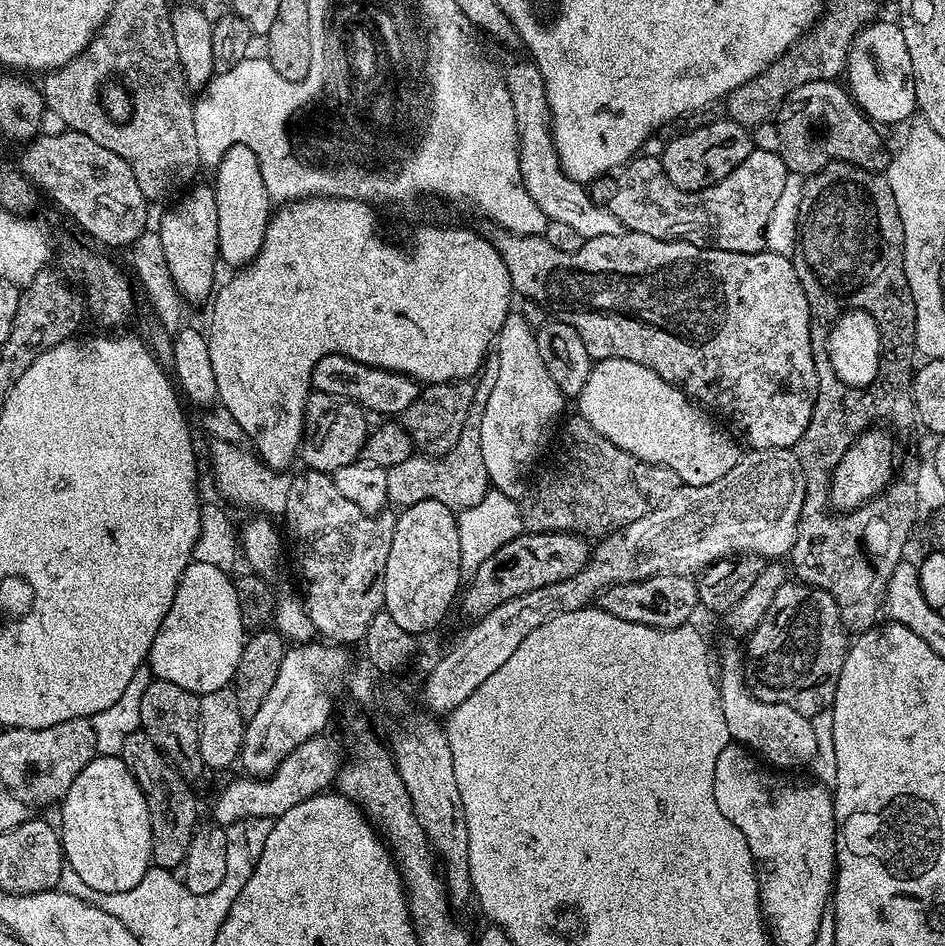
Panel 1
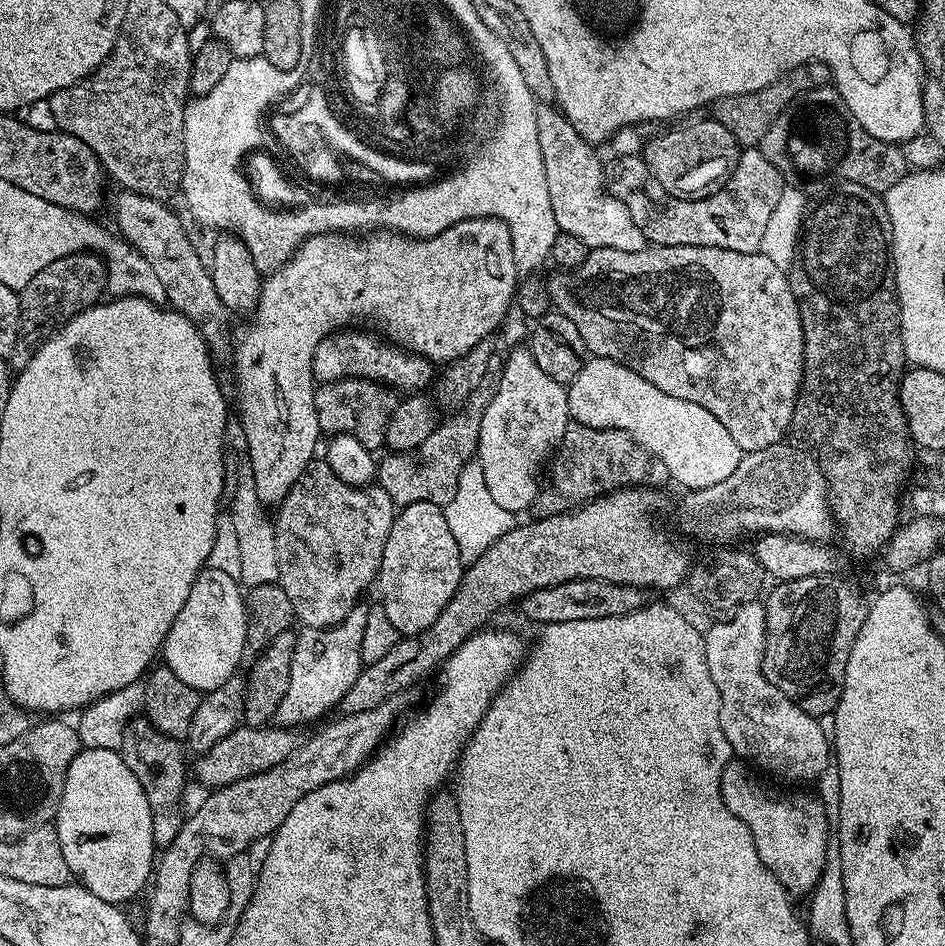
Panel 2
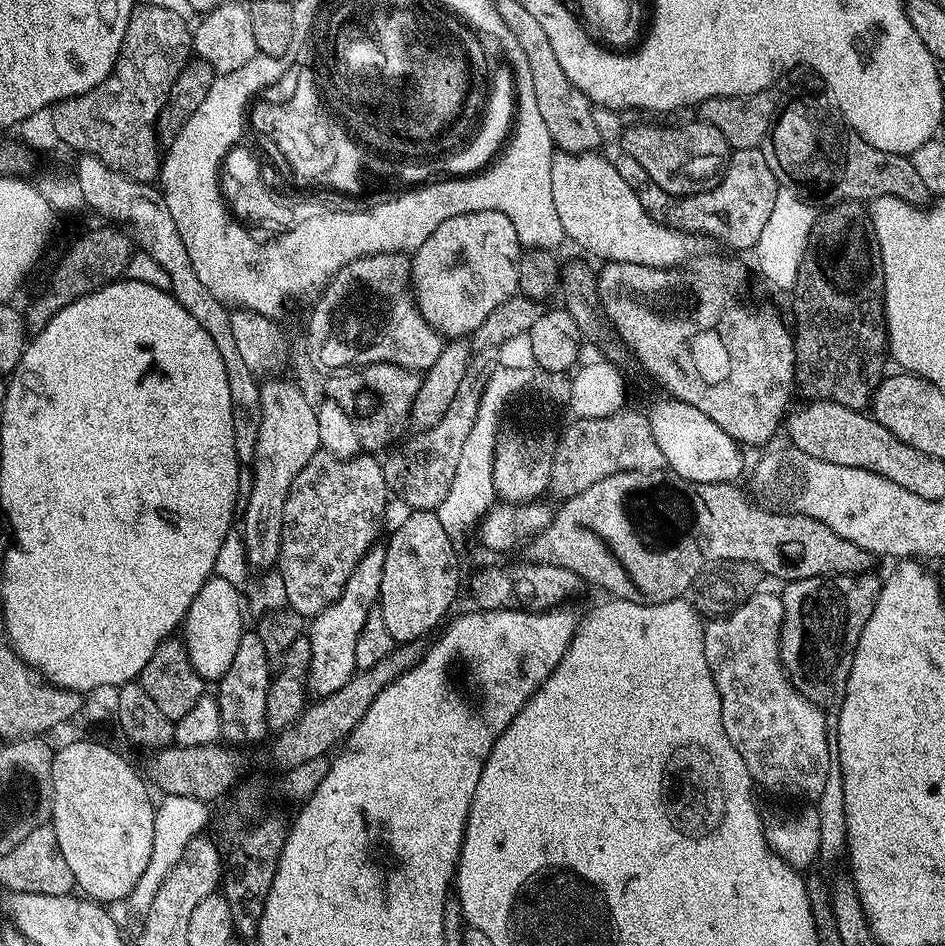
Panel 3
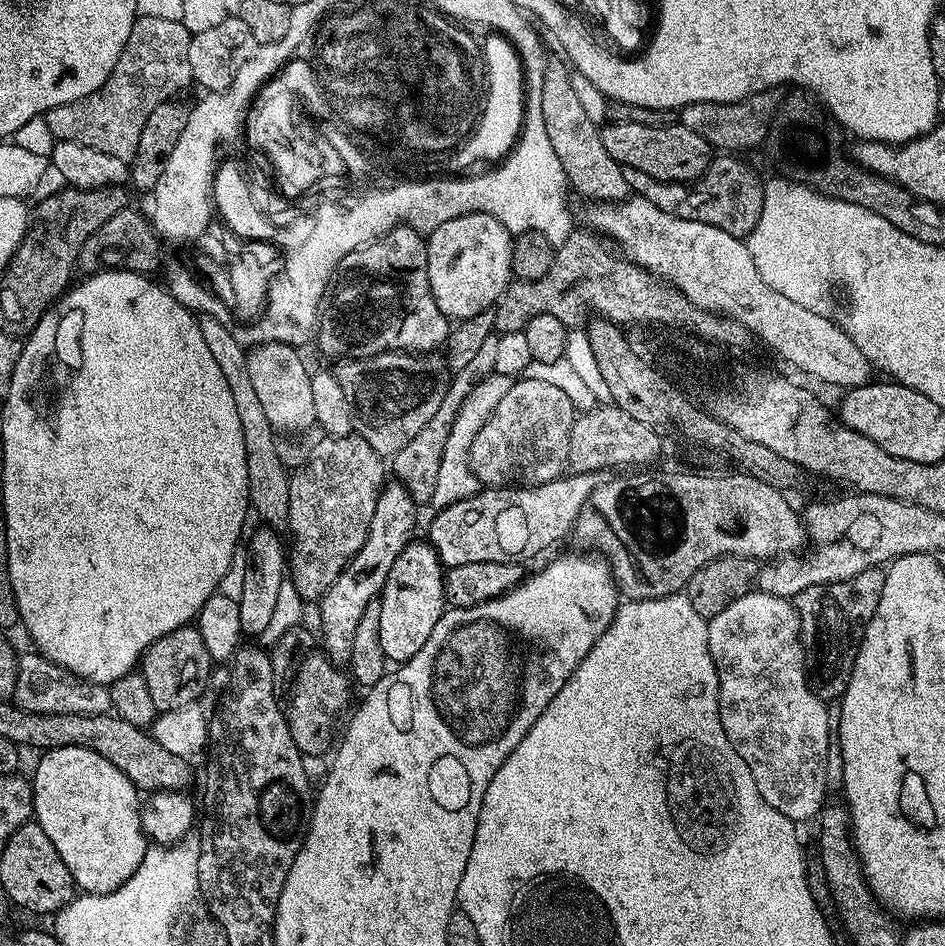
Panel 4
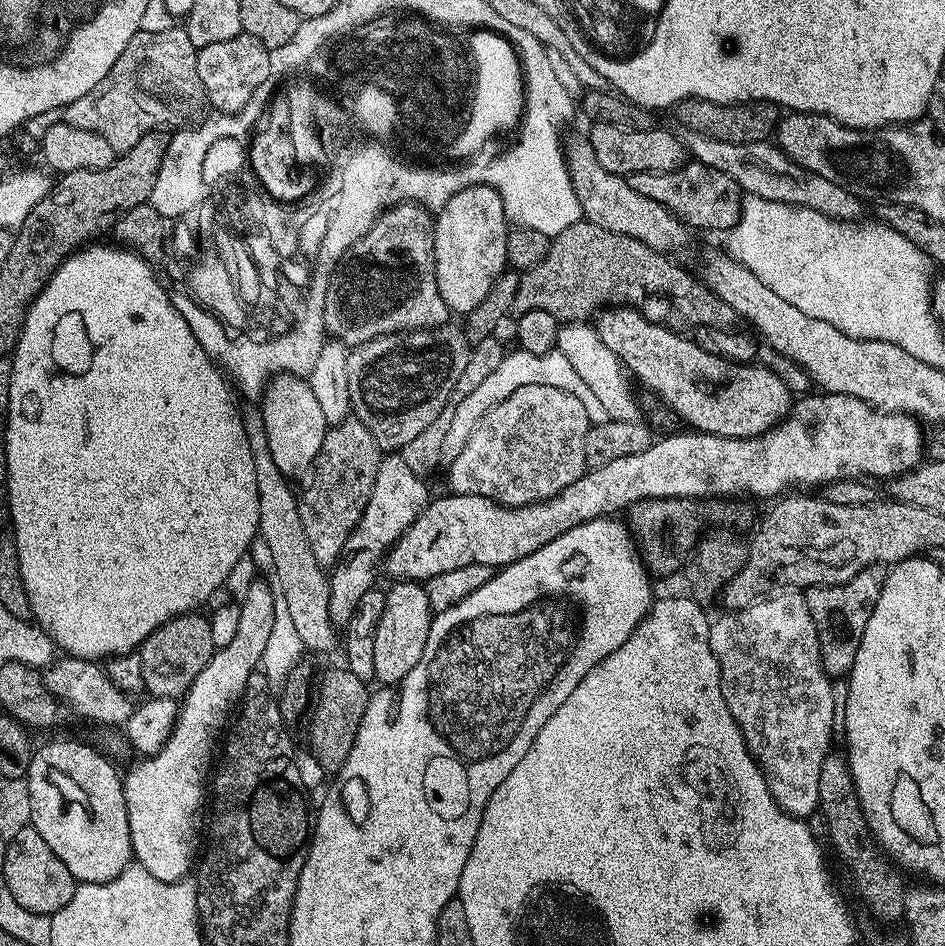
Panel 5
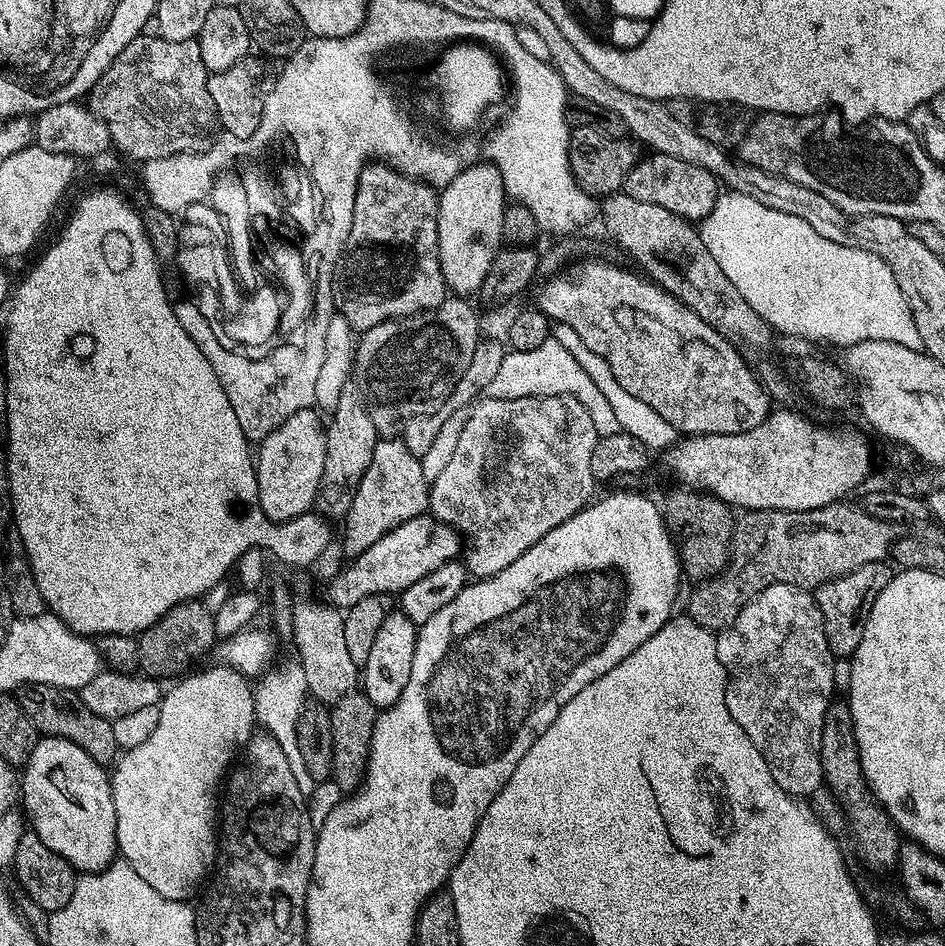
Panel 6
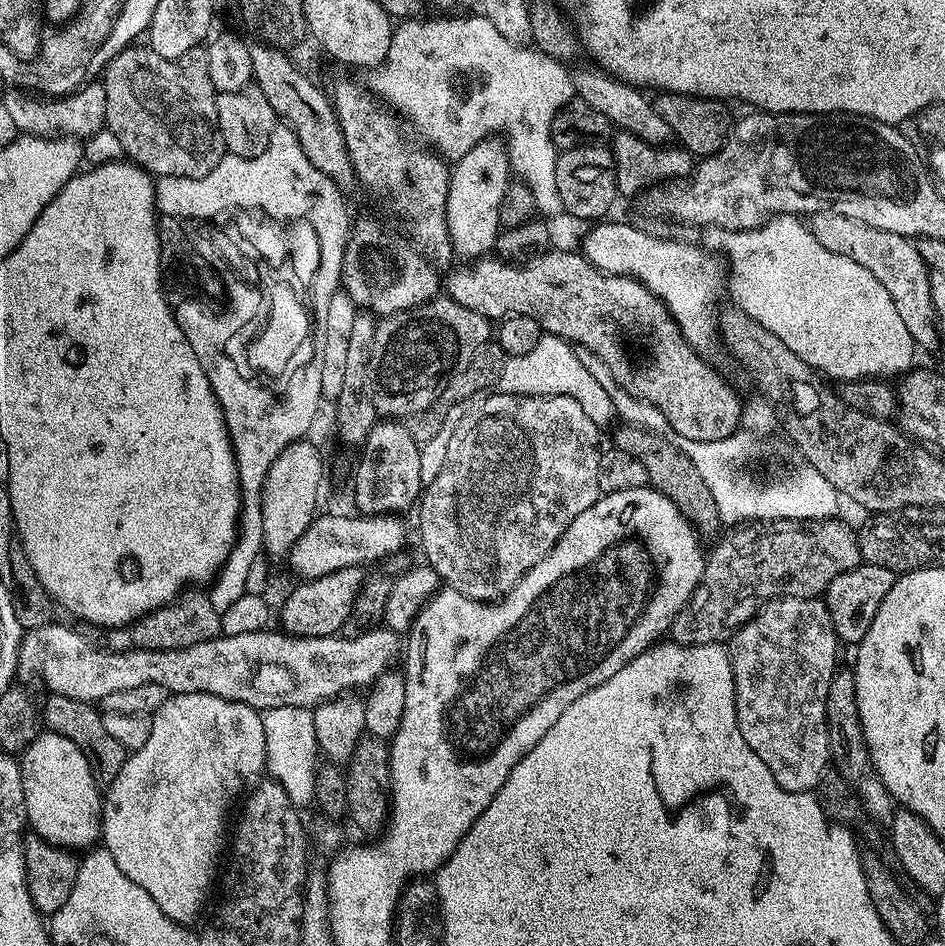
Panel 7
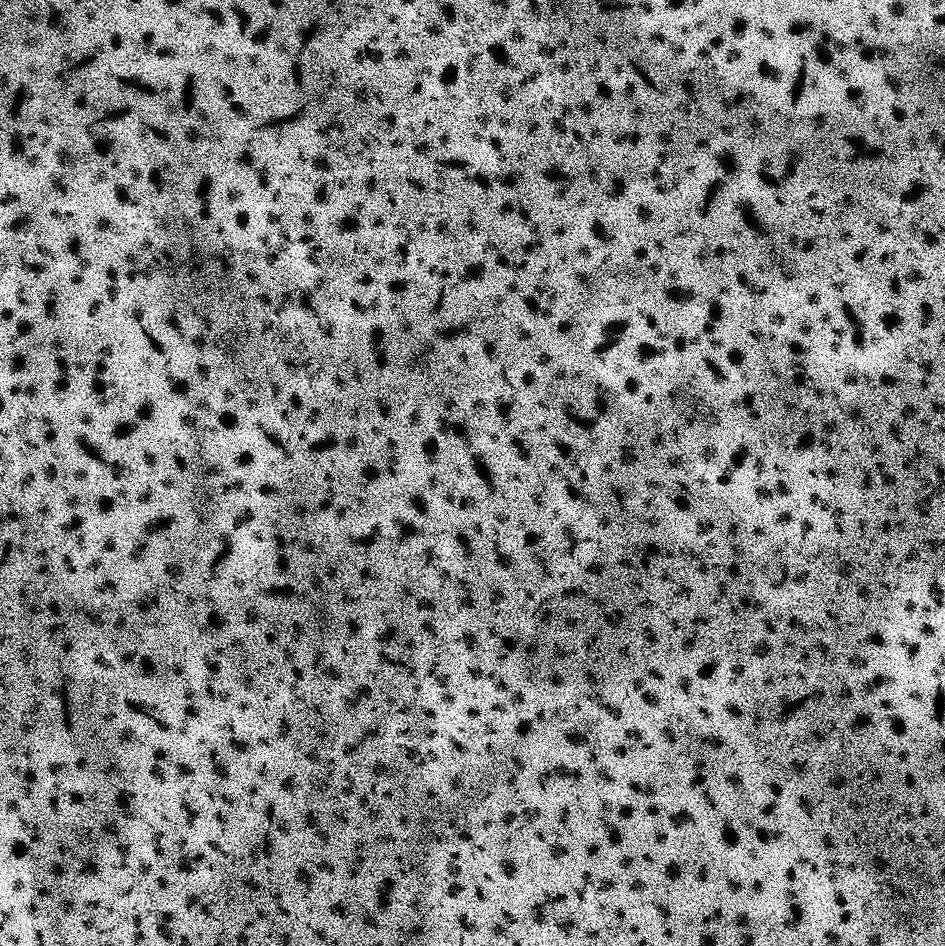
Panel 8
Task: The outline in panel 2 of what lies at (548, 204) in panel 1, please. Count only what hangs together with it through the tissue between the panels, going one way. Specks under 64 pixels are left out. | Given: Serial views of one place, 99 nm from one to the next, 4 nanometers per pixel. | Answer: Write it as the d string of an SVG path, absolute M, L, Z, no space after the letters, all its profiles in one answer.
M552 106L536 109L538 147L542 150L542 166L546 166L546 190L550 190L550 207L554 209L557 229L582 238L589 250L609 248L633 252L645 248L644 235L634 226L630 210L606 187L606 168L596 157L597 149L580 137L563 112L548 107Z

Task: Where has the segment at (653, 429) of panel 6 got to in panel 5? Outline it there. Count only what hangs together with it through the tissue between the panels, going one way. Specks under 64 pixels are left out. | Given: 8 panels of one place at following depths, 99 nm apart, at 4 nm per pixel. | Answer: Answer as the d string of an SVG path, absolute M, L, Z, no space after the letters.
M571 321L561 325L556 339L557 349L568 358L569 362L587 384L595 397L601 401L610 419L616 421L634 421L639 419L640 404L636 400L625 374L623 365L612 350L607 350L595 329L581 321Z

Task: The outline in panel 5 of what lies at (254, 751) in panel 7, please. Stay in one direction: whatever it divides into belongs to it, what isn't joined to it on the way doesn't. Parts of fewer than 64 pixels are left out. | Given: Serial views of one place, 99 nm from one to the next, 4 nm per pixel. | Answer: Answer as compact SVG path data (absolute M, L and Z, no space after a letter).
M256 578L250 582L250 590L247 591L246 598L239 602L238 630L234 633L233 640L225 648L216 650L210 662L206 662L202 674L194 678L187 694L179 701L180 714L176 717L176 725L172 728L167 742L158 752L153 752L147 758L141 759L144 760L141 764L136 764L128 773L126 771L123 773L126 818L130 822L130 842L135 863L145 868L150 874L154 874L154 878L167 884L174 884L178 880L185 879L193 871L194 861L198 856L196 843L199 840L201 843L202 840L200 807L203 804L205 807L206 804L206 781L209 779L210 769L214 764L212 751L215 748L217 751L218 741L225 729L229 727L230 717L237 711L240 701L244 699L246 682L250 674L261 667L266 642L273 633L276 592L269 581L268 584L262 578Z

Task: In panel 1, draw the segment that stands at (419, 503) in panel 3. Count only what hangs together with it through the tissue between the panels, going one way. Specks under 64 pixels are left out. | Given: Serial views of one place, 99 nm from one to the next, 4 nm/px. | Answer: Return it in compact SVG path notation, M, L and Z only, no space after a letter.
M477 398L472 404L472 412L468 416L466 426L462 430L462 438L445 456L439 457L435 462L416 464L415 455L406 458L398 466L386 471L386 492L393 505L400 504L401 509L414 506L414 502L442 502L442 506L453 510L463 510L470 506L478 506L482 498L490 490L486 466L482 462L482 414L484 413L484 400Z

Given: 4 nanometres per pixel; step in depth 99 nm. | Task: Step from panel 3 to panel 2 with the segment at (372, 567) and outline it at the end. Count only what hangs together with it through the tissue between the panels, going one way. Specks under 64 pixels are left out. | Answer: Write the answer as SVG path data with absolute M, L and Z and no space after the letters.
M361 602L333 628L299 629L294 646L294 662L290 662L290 684L286 686L282 702L278 702L278 710L274 717L277 725L293 730L299 729L299 724L315 725L325 719L323 716L331 708L335 709L339 705L346 690L354 686L362 667L362 633L366 626L368 610L369 605Z

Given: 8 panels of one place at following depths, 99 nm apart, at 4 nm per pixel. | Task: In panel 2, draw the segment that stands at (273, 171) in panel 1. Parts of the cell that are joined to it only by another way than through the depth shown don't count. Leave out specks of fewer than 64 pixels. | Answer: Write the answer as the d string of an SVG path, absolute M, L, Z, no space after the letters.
M262 54L259 56L251 56L249 60L236 58L233 59L230 70L226 70L226 75L222 77L222 82L218 82L218 86L214 86L214 90L210 90L210 94L195 97L184 110L184 169L182 170L182 178L180 179L180 187L178 189L179 195L181 197L184 195L184 204L188 207L189 214L192 215L202 227L226 228L222 230L234 230L230 228L237 228L238 231L236 232L239 238L247 245L253 262L259 271L264 274L270 273L272 260L268 260L268 256L260 256L260 252L268 252L268 224L272 224L272 220L280 220L280 214L263 212L260 208L256 207L256 204L252 204L250 198L246 198L246 194L241 191L241 179L238 178L238 161L245 149L248 149L254 142L258 142L261 133L260 130L263 126L264 113L268 107L279 100L288 90L294 90L294 81L296 81L296 77L290 74L290 70L278 70L278 66L272 65Z

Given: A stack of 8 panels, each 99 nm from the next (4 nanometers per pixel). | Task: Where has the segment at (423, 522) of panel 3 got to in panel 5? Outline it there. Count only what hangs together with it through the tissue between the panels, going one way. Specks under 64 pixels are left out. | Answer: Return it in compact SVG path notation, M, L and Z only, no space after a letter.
M396 582L386 592L386 610L378 622L378 634L374 634L374 674L384 686L399 685L418 666L422 650L426 650L426 638L430 634L433 610L426 598L424 584L420 582Z

